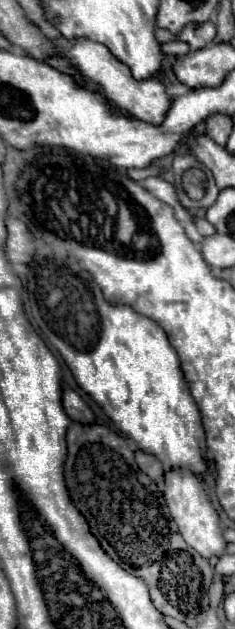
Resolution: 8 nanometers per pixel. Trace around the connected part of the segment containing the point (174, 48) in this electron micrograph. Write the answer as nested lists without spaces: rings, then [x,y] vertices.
[[[172,40],[172,42],[162,42],[162,52],[164,54],[172,54],[172,56],[180,56],[180,54],[186,54],[190,48],[188,44],[180,42],[180,40]]]

